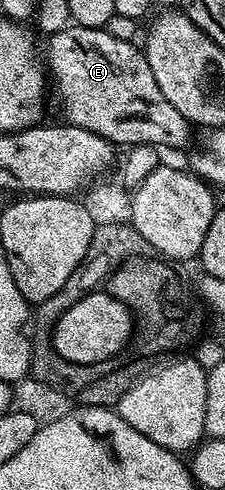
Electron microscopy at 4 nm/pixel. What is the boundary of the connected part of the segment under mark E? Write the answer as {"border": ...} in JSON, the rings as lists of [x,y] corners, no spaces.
{"border":[[[74,23],[67,26],[66,29],[57,31],[50,34],[46,38],[47,49],[45,45],[45,65],[49,70],[50,80],[53,85],[59,88],[59,105],[63,108],[66,124],[76,125],[77,127],[85,127],[85,131],[93,131],[93,135],[101,135],[106,141],[111,142],[116,147],[130,147],[133,145],[154,145],[160,150],[166,151],[166,149],[183,149],[191,141],[191,131],[193,131],[193,125],[187,121],[184,115],[181,115],[180,111],[177,111],[176,107],[173,107],[169,100],[165,99],[157,82],[153,77],[152,68],[149,67],[149,63],[146,61],[146,55],[144,50],[140,48],[138,44],[126,41],[125,39],[116,39],[115,36],[109,35],[106,28],[94,29],[93,27],[81,27]]]}

